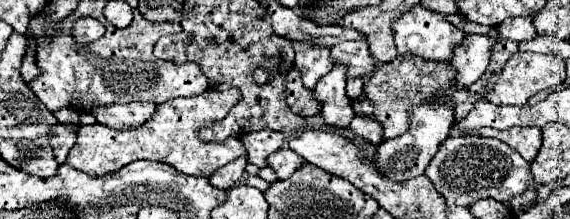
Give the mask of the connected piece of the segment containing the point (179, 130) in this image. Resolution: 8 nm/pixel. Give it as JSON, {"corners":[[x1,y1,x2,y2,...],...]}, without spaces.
{"corners":[[208,89,204,95,172,99,168,103,158,105,150,121,130,131,108,129,106,125,100,125,100,123,80,125,76,143,72,151,68,153,66,163,88,175,106,175,106,173,118,171,120,167,136,159,152,159,152,161,168,163,176,171,186,173,186,175,210,177,216,169,246,155,246,149,240,137,236,135,232,135,232,139,226,139,224,143,210,143,210,141,200,139,198,131,202,131,206,125,212,125,224,119,228,111,238,103,238,99,240,99,238,89,226,89,226,91]]}

